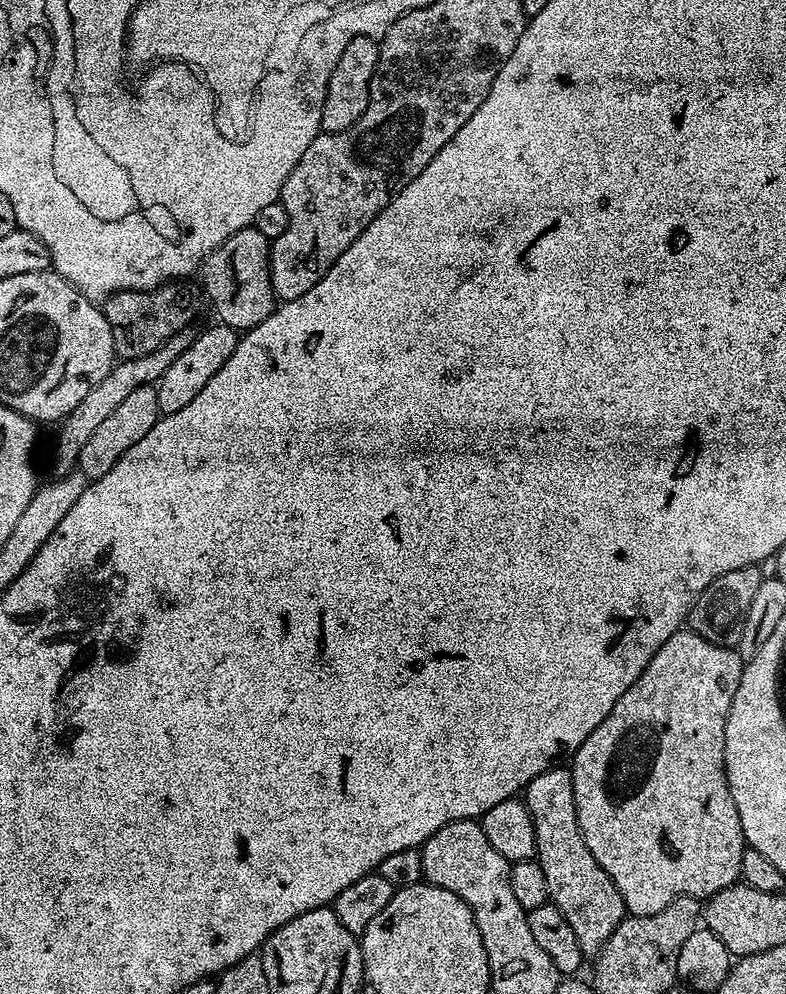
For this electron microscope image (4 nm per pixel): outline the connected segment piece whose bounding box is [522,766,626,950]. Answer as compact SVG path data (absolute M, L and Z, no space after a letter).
M553 766L538 774L538 778L524 789L522 799L534 822L535 859L542 866L542 874L546 874L550 903L564 915L566 922L570 922L581 948L599 950L626 915L624 899L610 874L598 866L582 838L582 830L576 821L572 774L567 767L560 767Z

